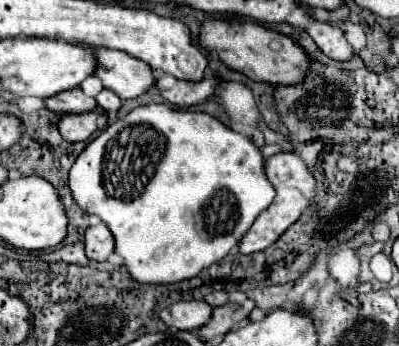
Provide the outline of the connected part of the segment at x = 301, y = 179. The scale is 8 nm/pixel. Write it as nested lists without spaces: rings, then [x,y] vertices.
[[[279,152],[279,154],[275,154],[273,158],[267,160],[265,170],[267,170],[269,182],[277,190],[277,196],[275,196],[273,204],[269,208],[265,208],[257,216],[257,220],[253,222],[253,226],[249,228],[249,232],[245,234],[245,238],[241,240],[239,250],[243,254],[253,254],[253,252],[259,252],[259,250],[265,250],[267,246],[271,246],[291,224],[295,224],[301,218],[301,214],[307,208],[313,206],[313,200],[315,200],[317,180],[311,174],[311,170],[307,168],[307,164],[301,160],[299,154],[295,154],[295,152]]]

